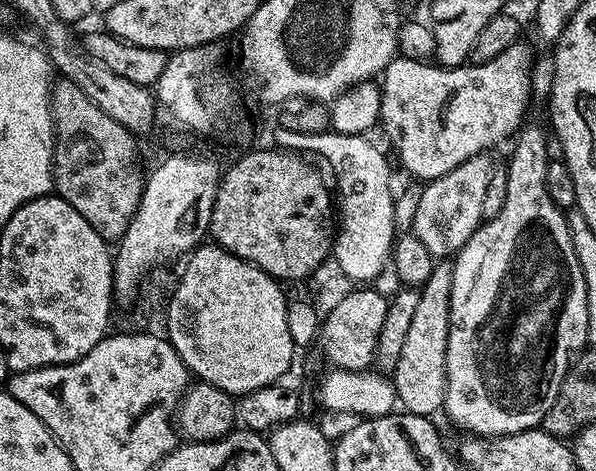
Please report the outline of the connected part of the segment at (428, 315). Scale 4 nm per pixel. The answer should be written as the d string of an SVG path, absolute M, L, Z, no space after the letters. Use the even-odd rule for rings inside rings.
M441 260L434 265L431 276L420 287L421 299L415 316L407 328L399 360L393 365L391 381L396 401L402 411L433 416L444 407L447 388L447 336L449 335L449 301L453 263Z

